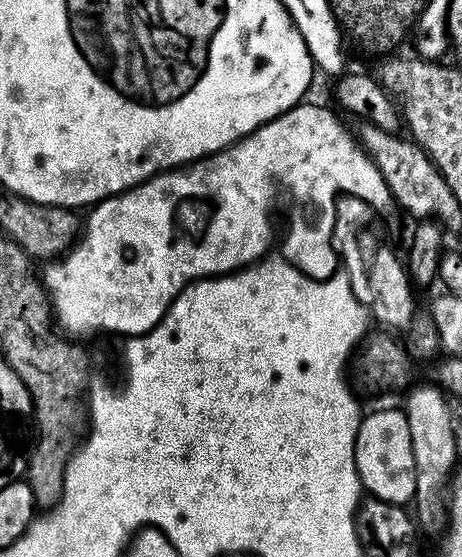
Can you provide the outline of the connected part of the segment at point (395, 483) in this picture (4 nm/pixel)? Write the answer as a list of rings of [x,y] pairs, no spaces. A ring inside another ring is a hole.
[[[403,408],[376,409],[373,413],[365,412],[361,416],[354,459],[365,494],[403,506],[415,498],[414,447],[410,443],[410,423]]]

